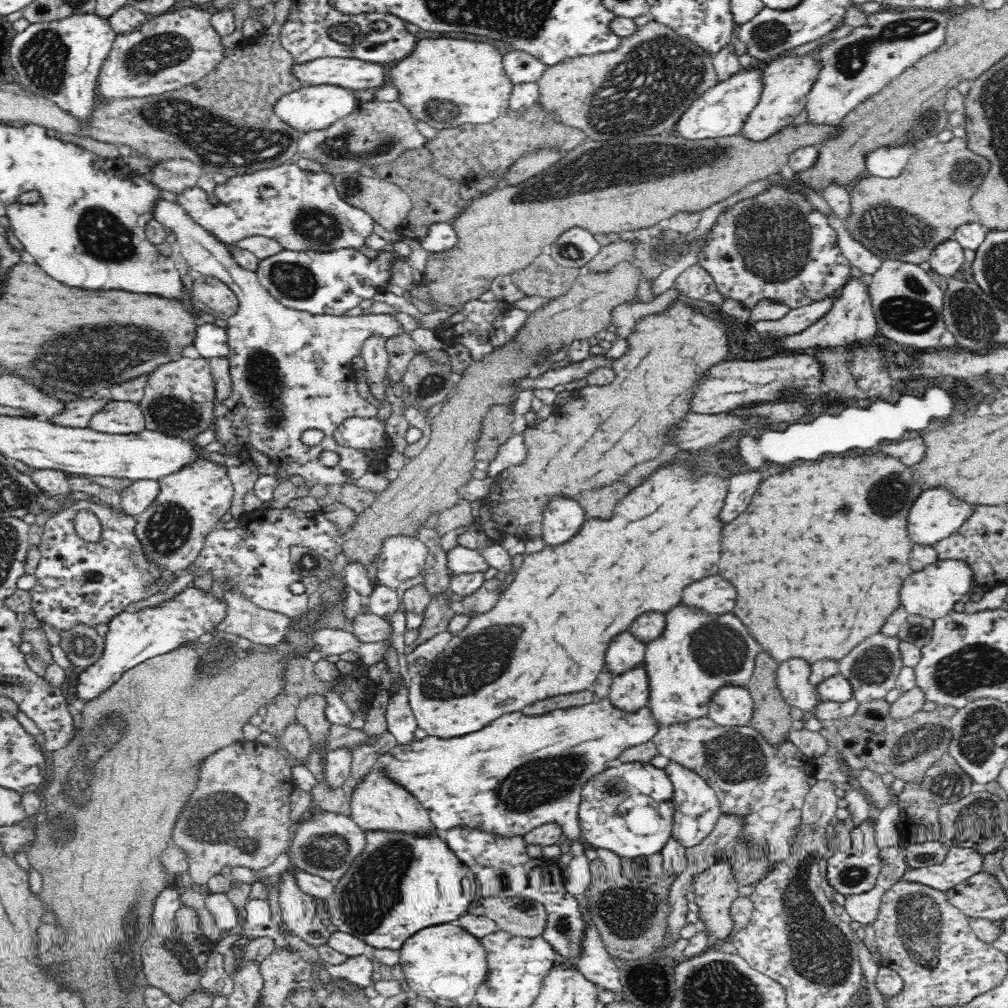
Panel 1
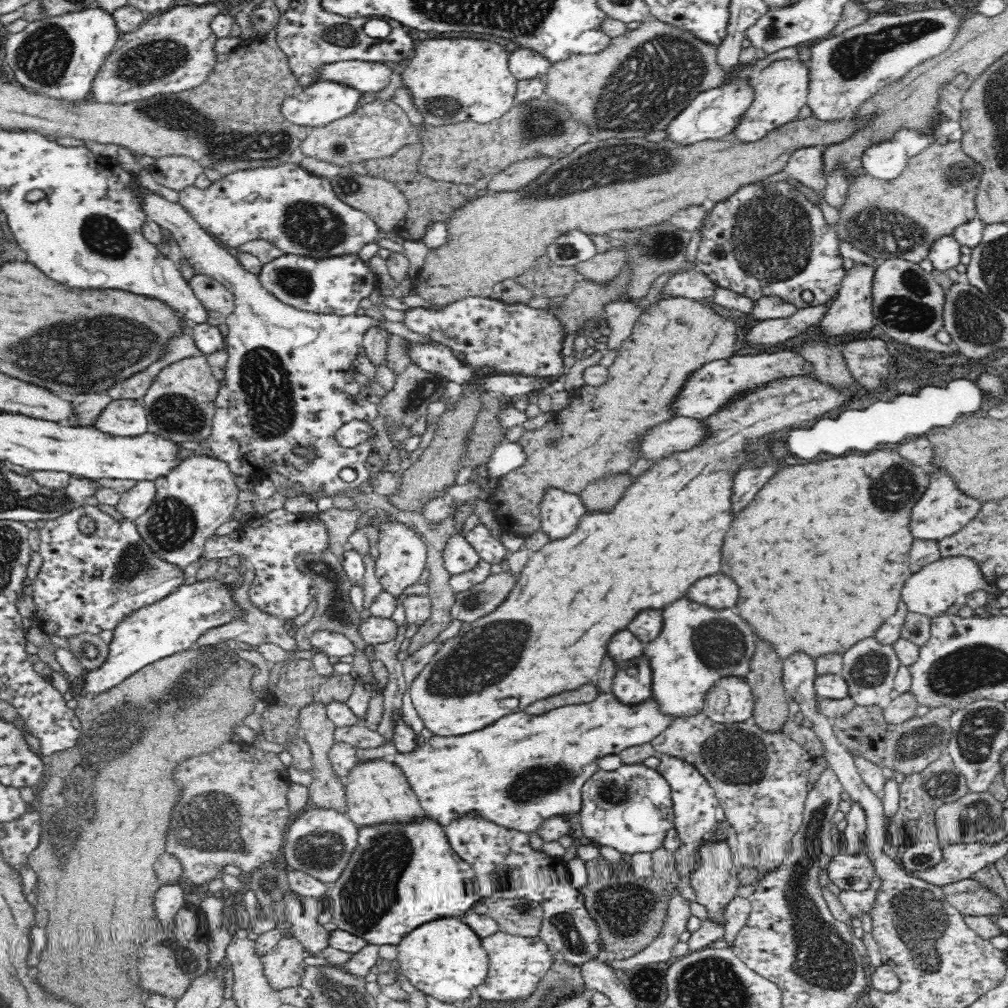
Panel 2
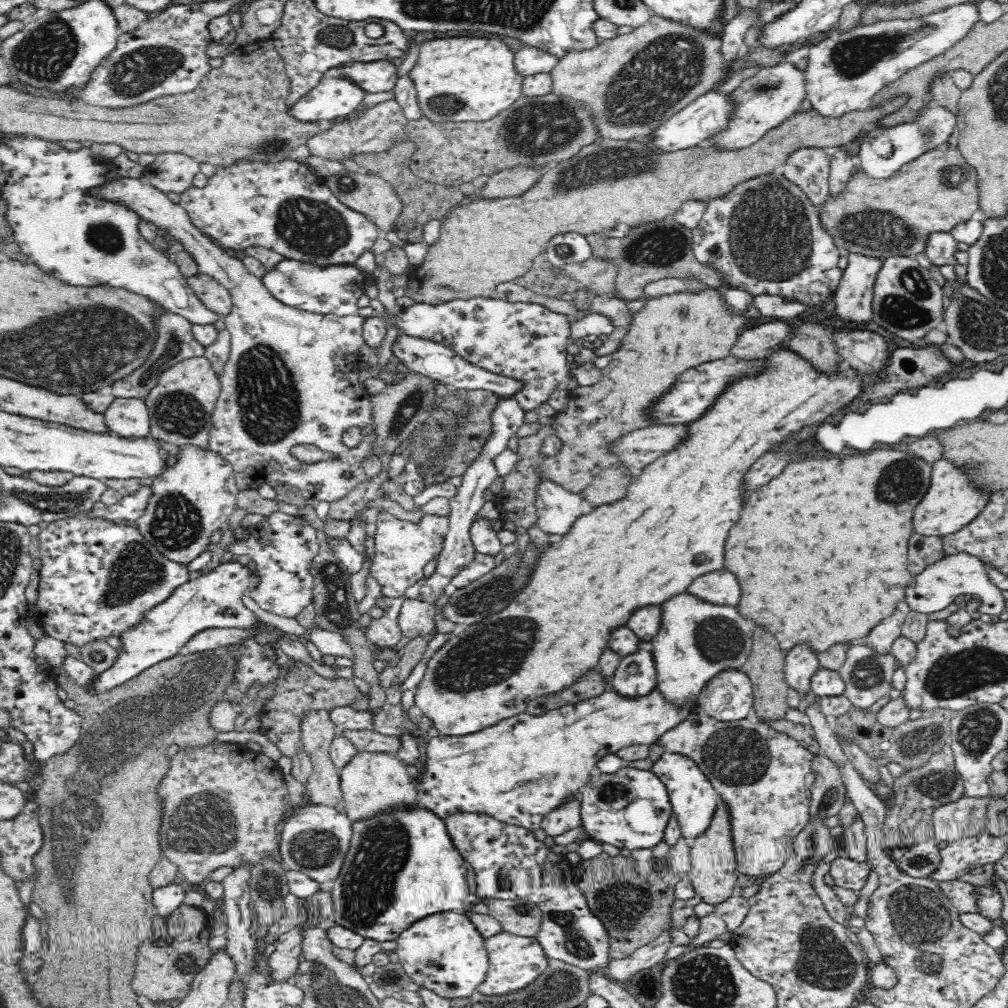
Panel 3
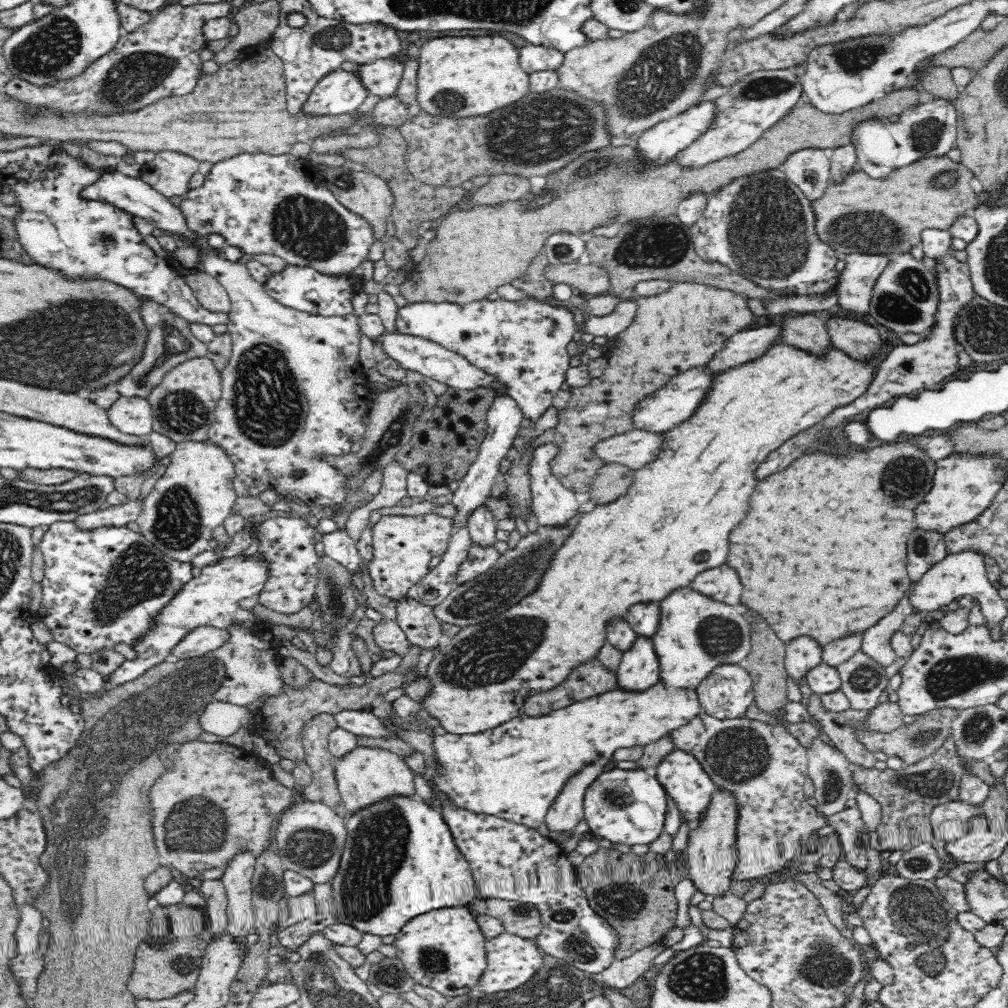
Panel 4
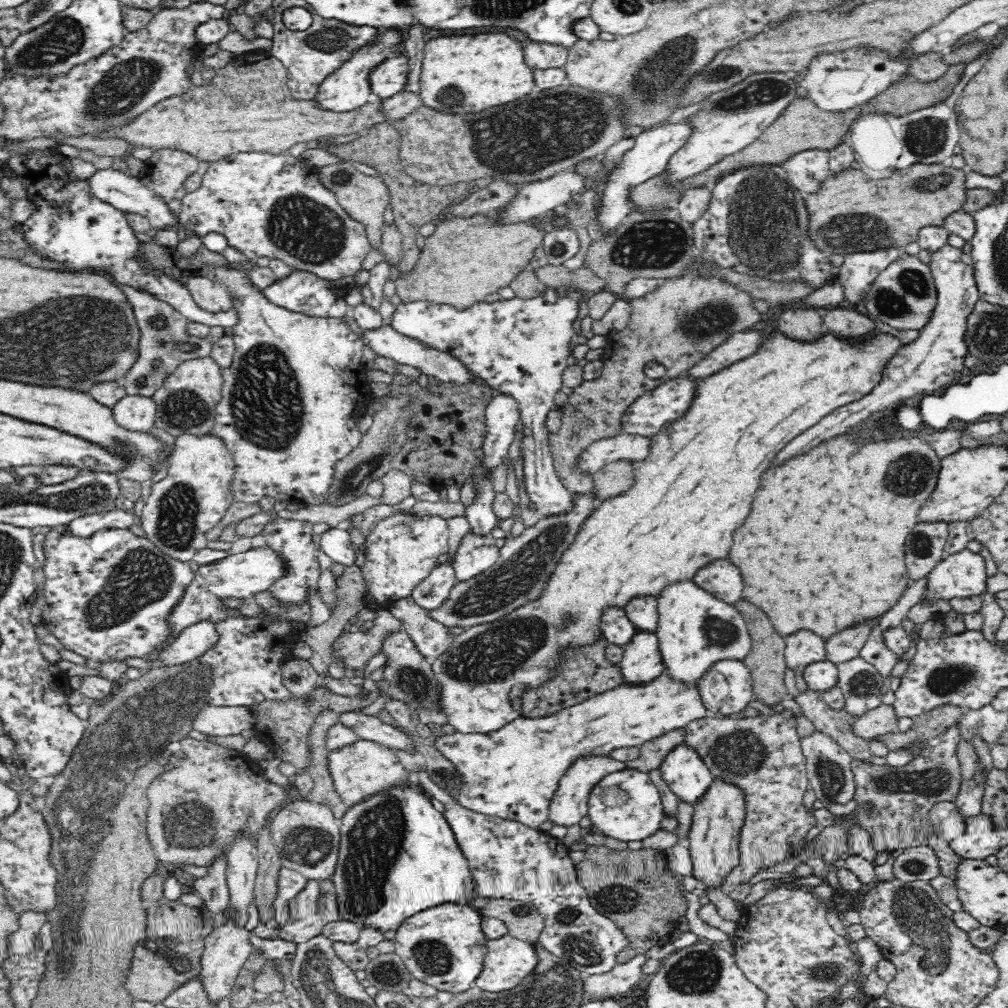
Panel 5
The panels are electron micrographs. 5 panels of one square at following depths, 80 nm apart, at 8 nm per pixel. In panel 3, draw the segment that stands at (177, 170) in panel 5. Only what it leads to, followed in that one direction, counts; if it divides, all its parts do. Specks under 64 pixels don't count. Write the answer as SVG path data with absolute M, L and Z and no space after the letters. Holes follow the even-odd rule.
M181 153L157 155L154 162L143 168L142 178L165 192L184 192L200 173L200 163Z

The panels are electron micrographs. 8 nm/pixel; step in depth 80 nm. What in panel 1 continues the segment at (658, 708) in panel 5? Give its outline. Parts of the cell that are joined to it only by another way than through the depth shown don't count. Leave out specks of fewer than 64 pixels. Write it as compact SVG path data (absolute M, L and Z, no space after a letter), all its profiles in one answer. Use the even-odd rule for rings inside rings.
M604 698L582 706L552 710L542 716L524 716L522 712L512 712L508 716L500 716L500 720L488 724L480 732L452 740L436 740L436 737L427 735L422 739L414 738L406 744L397 742L386 752L378 753L376 762L390 783L404 788L425 808L431 822L442 834L462 828L480 831L492 837L516 838L524 837L524 834L545 825L556 825L573 857L568 866L565 891L577 902L579 919L586 923L580 941L578 968L588 980L596 981L603 989L622 994L616 961L601 940L599 929L593 923L588 909L590 897L587 891L592 882L592 871L578 825L578 810L582 789L589 778L617 763L618 756L628 747L652 739L657 732L658 728L653 724L646 706L636 714L625 714L613 708L612 703Z

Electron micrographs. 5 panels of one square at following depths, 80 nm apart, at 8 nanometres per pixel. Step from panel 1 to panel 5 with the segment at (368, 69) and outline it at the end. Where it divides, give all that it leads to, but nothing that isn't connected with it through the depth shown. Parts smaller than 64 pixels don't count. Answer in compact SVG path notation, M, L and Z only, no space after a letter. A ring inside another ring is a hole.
M401 52L374 65L368 75L373 99L385 99L404 91L408 67L407 57Z

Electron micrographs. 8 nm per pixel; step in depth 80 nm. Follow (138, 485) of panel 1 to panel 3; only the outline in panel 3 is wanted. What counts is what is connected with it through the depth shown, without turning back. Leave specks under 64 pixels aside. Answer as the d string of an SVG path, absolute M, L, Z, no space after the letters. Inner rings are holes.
M139 486L134 493L124 495L121 501L110 505L100 514L114 522L135 521L144 514L148 500L152 496L152 486Z

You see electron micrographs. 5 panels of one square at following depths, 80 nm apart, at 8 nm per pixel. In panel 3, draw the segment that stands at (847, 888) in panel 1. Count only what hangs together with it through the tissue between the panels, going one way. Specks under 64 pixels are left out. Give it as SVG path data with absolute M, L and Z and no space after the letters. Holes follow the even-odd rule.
M835 857L830 865L830 876L834 879L836 886L850 890L862 890L868 876L870 876L871 865L868 861L859 862L852 858Z

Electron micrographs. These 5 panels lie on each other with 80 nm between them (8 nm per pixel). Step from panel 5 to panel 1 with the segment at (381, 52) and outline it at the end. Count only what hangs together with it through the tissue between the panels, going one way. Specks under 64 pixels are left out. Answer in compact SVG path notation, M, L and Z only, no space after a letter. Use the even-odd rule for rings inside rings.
M329 84L320 86L302 85L296 90L281 96L274 104L274 115L286 124L289 124L300 134L326 130L332 126L336 120L344 119L344 116L352 113L354 105L357 103L356 97L348 89Z

